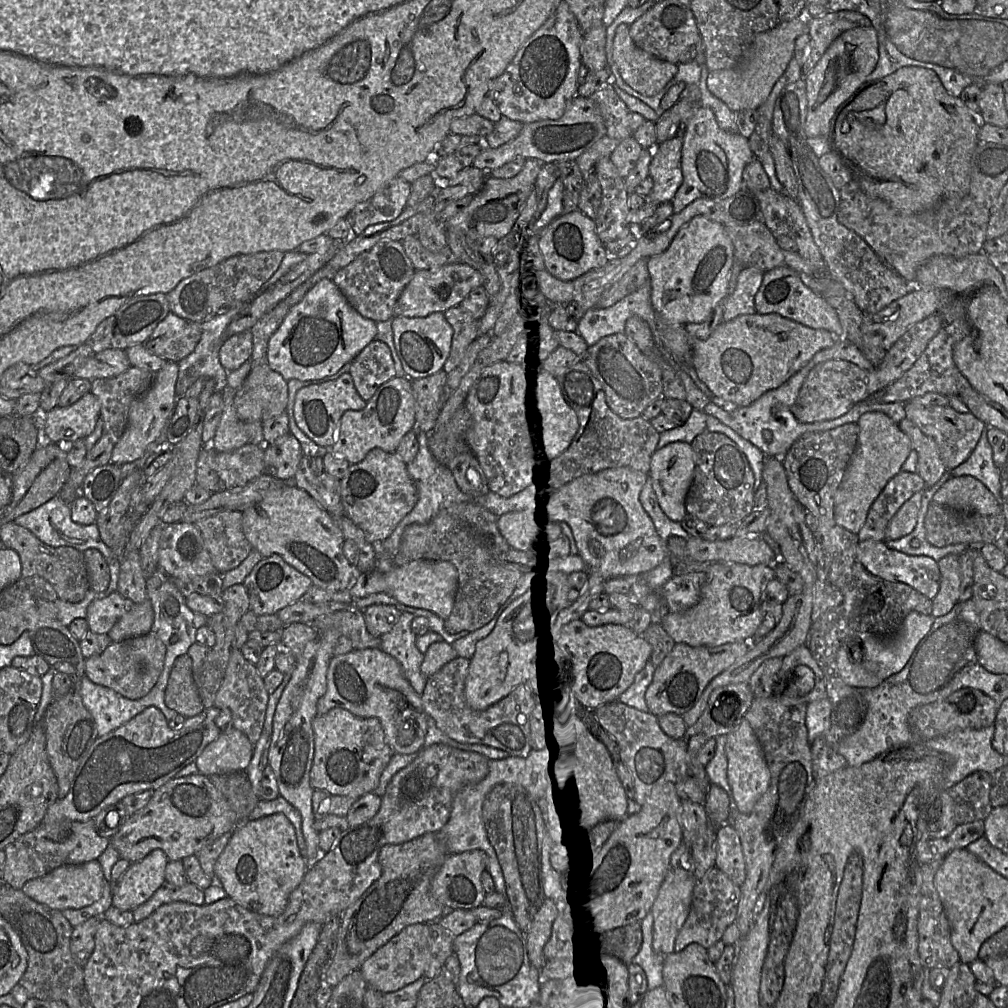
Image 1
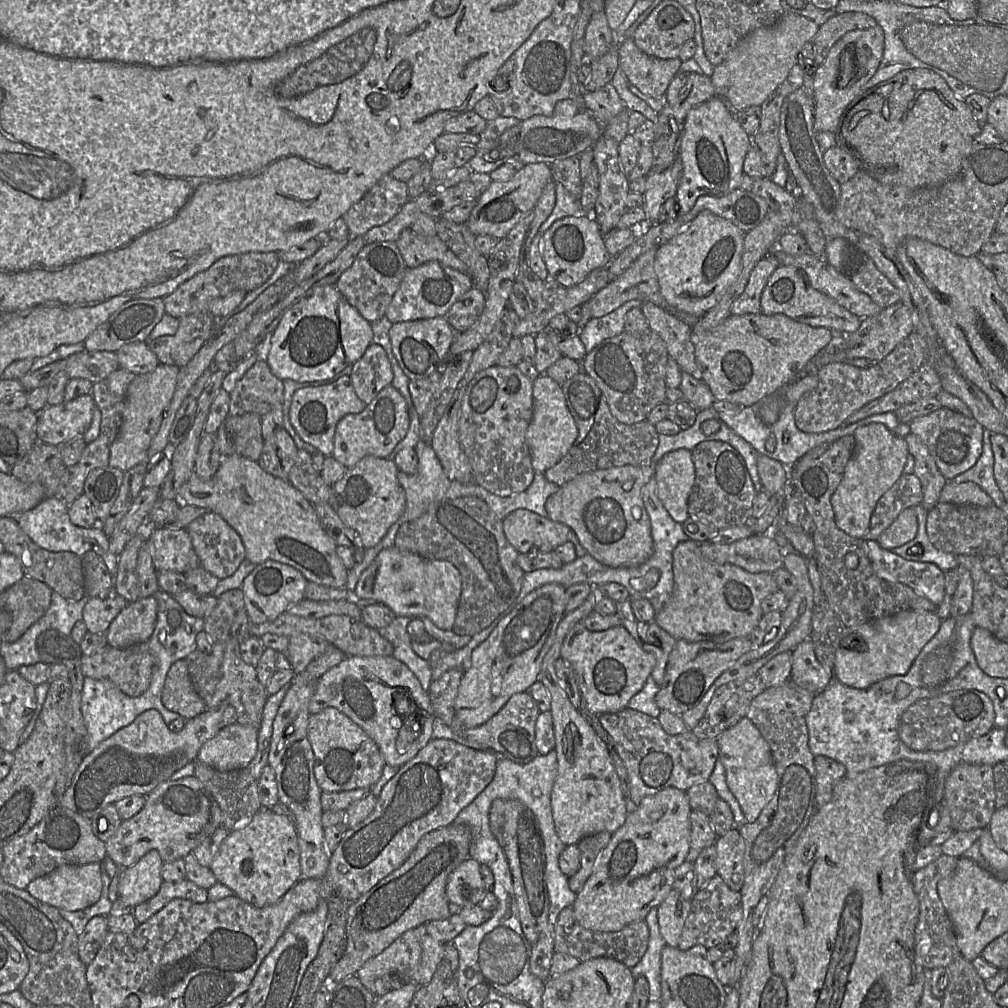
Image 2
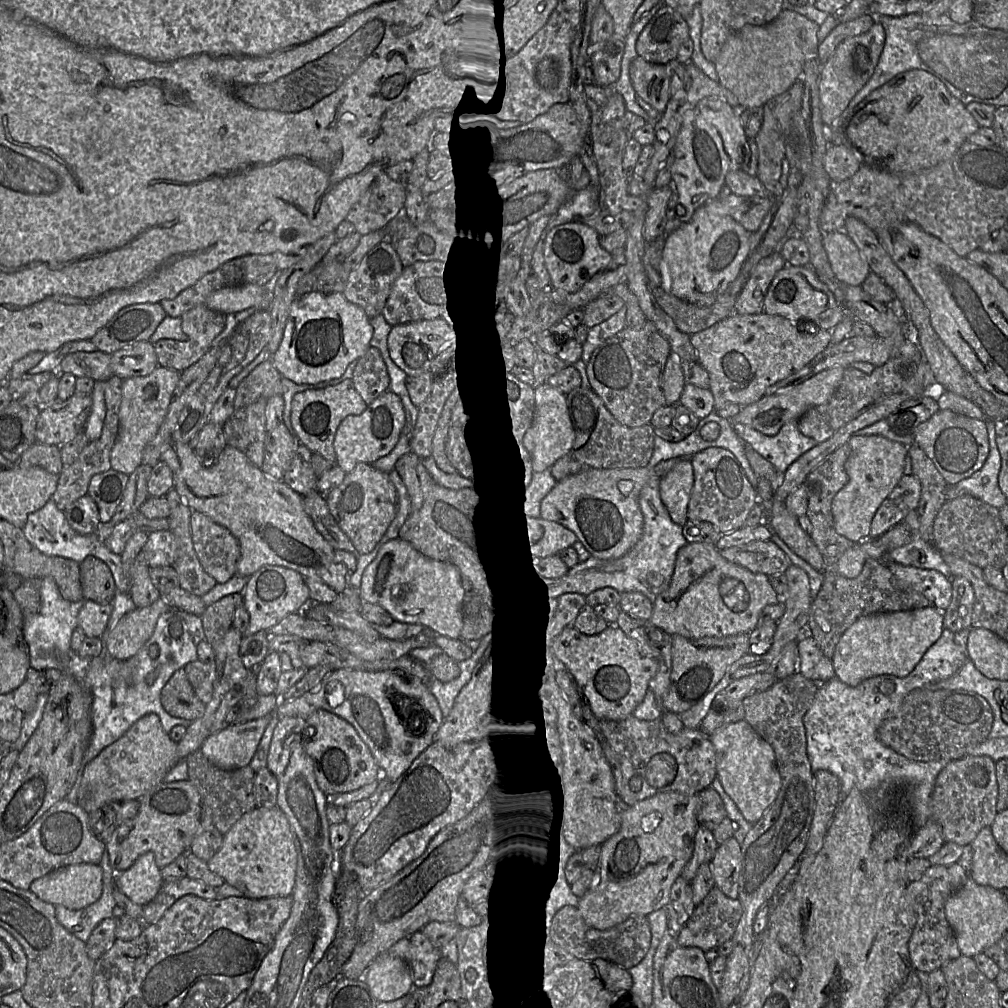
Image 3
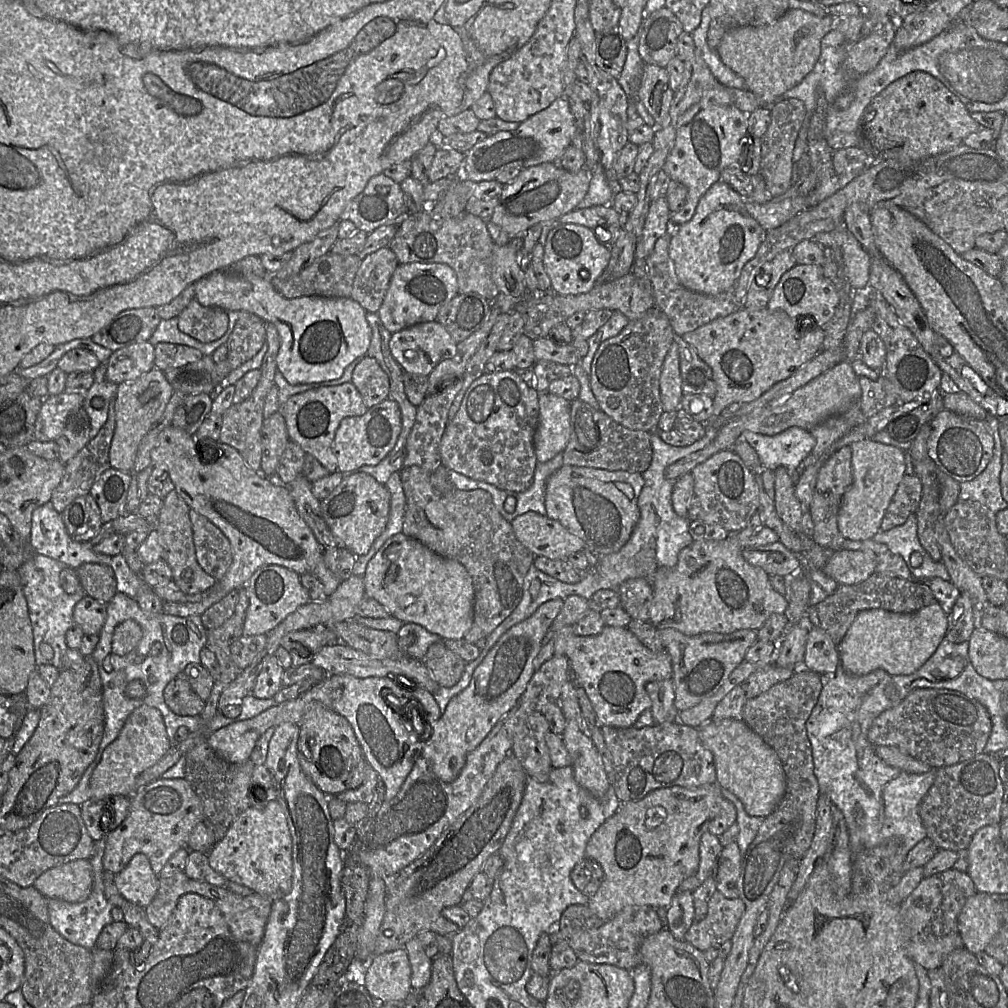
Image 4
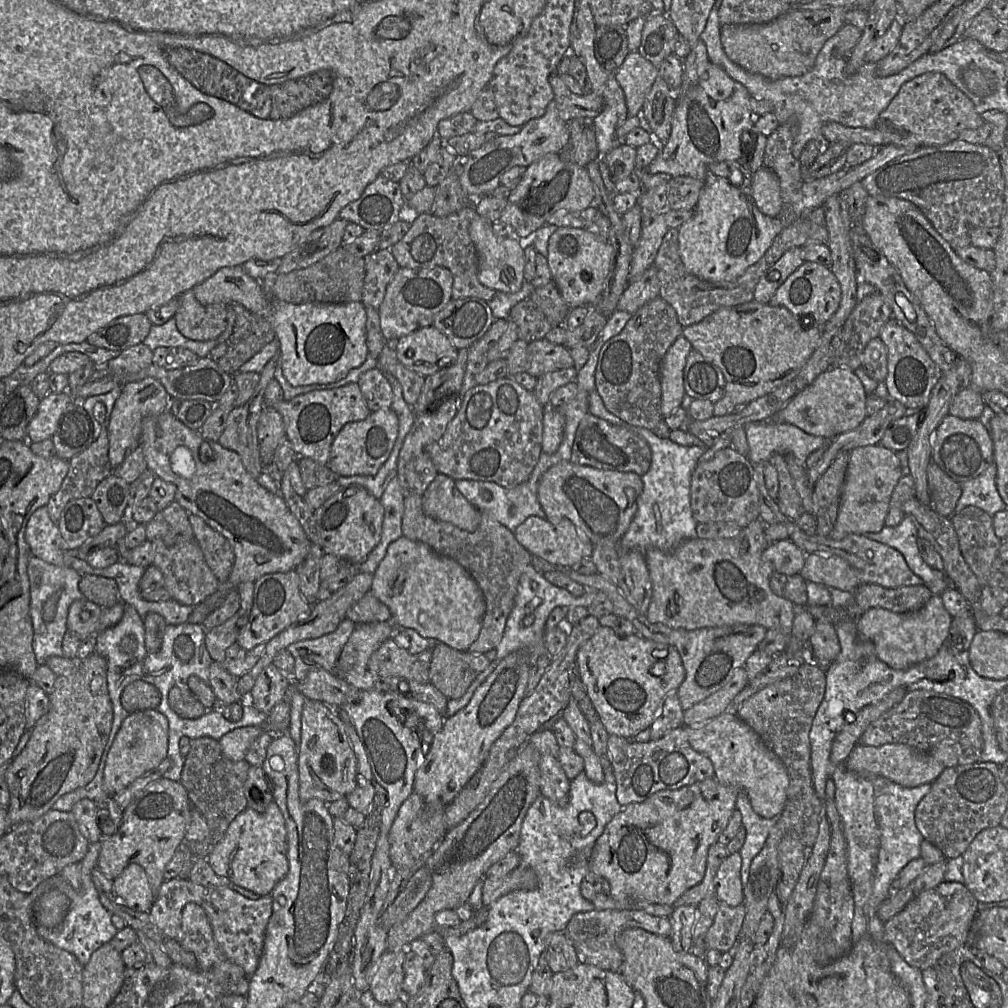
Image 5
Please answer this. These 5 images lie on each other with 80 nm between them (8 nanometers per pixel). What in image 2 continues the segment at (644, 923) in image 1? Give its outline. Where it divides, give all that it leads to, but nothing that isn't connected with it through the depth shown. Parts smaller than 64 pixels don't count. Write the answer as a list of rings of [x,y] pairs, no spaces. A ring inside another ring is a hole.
[[[652,908],[645,921],[649,927],[649,944],[642,959],[631,969],[634,978],[643,976],[649,983],[649,1001],[661,999],[661,958],[666,945],[658,922],[657,908]]]

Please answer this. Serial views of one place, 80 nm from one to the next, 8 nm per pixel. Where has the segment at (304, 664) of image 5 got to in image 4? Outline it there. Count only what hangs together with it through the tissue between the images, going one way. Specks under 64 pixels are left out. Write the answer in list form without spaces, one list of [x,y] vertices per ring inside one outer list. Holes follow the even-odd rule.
[[[326,626],[290,632],[280,641],[292,657],[292,667],[312,663],[314,655],[324,646],[342,643],[336,633]]]

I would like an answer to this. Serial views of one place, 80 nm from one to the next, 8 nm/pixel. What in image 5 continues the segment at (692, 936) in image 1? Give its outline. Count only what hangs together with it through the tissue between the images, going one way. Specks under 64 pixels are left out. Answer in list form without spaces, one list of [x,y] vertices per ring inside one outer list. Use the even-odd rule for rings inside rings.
[[[719,903],[713,924],[705,936],[707,949],[716,949],[722,953],[732,951],[738,942],[744,918],[743,905],[732,907]]]

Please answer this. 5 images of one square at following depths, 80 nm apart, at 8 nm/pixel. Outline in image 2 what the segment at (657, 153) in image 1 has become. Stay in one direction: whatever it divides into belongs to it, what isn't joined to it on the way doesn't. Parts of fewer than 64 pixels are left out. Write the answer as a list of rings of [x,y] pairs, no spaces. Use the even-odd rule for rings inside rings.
[[[679,156],[665,170],[654,170],[654,166],[646,177],[646,191],[643,194],[643,209],[646,215],[646,225],[657,223],[663,204],[676,196],[682,175],[682,162]]]

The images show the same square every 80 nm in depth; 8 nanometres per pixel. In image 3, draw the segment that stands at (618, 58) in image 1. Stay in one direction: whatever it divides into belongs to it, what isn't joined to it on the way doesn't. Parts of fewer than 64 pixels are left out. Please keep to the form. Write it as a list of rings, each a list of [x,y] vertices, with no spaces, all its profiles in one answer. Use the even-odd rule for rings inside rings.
[[[638,55],[631,62],[629,73],[636,94],[662,114],[671,99],[670,63],[651,63]]]

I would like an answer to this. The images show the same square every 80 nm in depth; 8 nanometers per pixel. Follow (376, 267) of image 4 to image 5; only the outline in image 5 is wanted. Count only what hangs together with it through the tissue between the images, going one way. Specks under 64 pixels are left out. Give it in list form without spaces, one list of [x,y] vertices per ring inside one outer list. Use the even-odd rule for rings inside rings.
[[[377,249],[365,256],[365,277],[361,302],[365,307],[378,309],[386,288],[400,268],[390,249]]]

